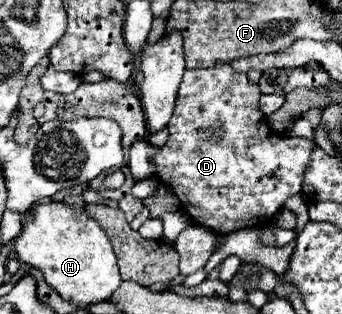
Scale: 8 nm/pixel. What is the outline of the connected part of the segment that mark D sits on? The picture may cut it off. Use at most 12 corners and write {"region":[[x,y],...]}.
{"region":[[231,64],[187,70],[153,156],[219,236],[271,222],[313,144]]}

